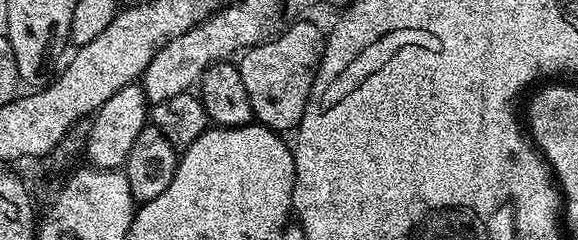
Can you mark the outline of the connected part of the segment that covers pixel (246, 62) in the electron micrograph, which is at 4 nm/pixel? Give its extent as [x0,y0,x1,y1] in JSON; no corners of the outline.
[238,20,325,132]

